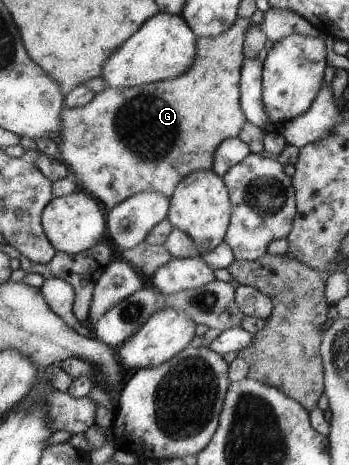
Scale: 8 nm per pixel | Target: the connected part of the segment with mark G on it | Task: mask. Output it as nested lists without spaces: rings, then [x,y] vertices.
[[[239,16],[237,22],[234,23],[228,31],[222,32],[220,36],[216,36],[216,38],[197,37],[197,60],[193,64],[193,67],[190,68],[188,72],[185,72],[184,75],[132,88],[108,87],[102,92],[95,93],[94,98],[82,107],[62,108],[62,114],[60,114],[62,117],[61,142],[58,144],[62,161],[46,155],[39,149],[24,150],[24,156],[22,158],[25,161],[36,164],[38,168],[41,169],[41,172],[49,177],[52,182],[62,180],[62,178],[68,176],[68,173],[71,172],[80,188],[90,192],[92,196],[97,197],[97,199],[101,200],[102,204],[106,204],[106,208],[110,208],[110,210],[118,206],[118,204],[124,203],[130,196],[137,195],[139,192],[160,192],[160,194],[164,194],[164,198],[170,200],[177,188],[177,184],[180,183],[185,176],[197,170],[213,170],[217,148],[221,146],[224,140],[236,138],[238,134],[240,134],[244,122],[248,120],[241,106],[241,68],[244,66],[245,36],[249,32],[250,26],[254,26],[251,19],[245,19]]]

